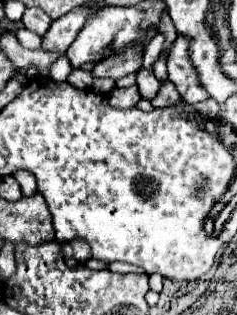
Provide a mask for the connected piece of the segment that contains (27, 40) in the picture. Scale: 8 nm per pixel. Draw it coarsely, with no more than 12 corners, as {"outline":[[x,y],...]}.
{"outline":[[18,29],[20,45],[26,49],[38,49],[42,37],[28,31]]}

